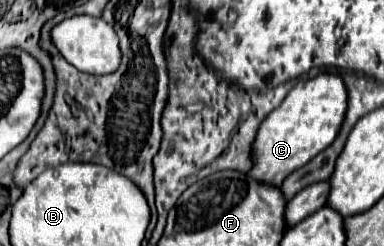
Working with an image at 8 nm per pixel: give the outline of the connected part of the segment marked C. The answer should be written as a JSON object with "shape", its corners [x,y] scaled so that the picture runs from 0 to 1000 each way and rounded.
{"shape":[[[833,301],[813,325],[776,333],[750,374],[740,415],[719,447],[708,447],[672,520],[672,545],[651,602],[651,724],[724,764],[750,707],[786,683],[797,659],[807,659],[807,642],[854,602],[891,512],[901,463],[901,407],[901,350],[875,301]]]}

